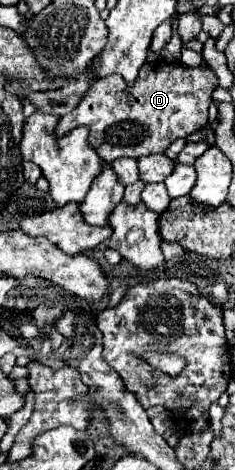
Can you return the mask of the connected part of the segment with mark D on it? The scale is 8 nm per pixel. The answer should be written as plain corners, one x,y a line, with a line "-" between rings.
157,59
139,69
137,81
127,87
117,75
95,79
89,93
67,115
61,117
57,133
65,135
77,125
87,125
93,137
101,143
95,145
103,161
111,163
117,157
139,159
153,153
163,153
175,139
201,131
209,123
211,93
219,85
217,75
207,61
199,67
187,67
179,61
169,63

